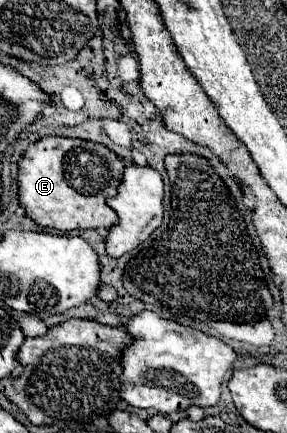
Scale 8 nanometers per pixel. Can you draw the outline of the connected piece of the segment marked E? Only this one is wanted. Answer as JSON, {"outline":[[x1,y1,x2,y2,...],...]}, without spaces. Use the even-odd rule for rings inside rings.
{"outline":[[46,136,32,142,18,160,16,180,20,206,40,228,54,228,60,232,110,228,118,222,118,216,106,206,106,198,116,194,122,166,122,158,106,150,106,146,76,138]]}

